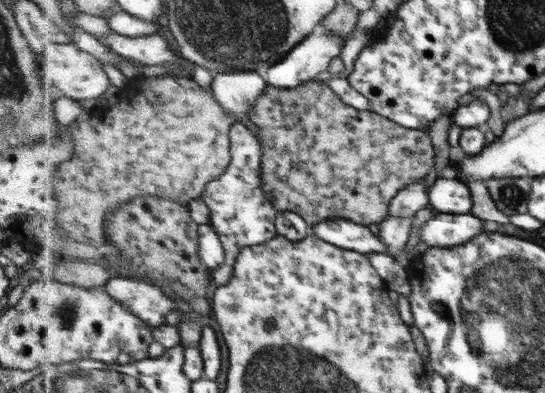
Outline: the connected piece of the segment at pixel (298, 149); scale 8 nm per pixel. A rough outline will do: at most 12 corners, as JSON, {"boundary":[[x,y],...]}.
{"boundary":[[268,84],[248,120],[266,196],[310,227],[390,217],[429,132]]}

